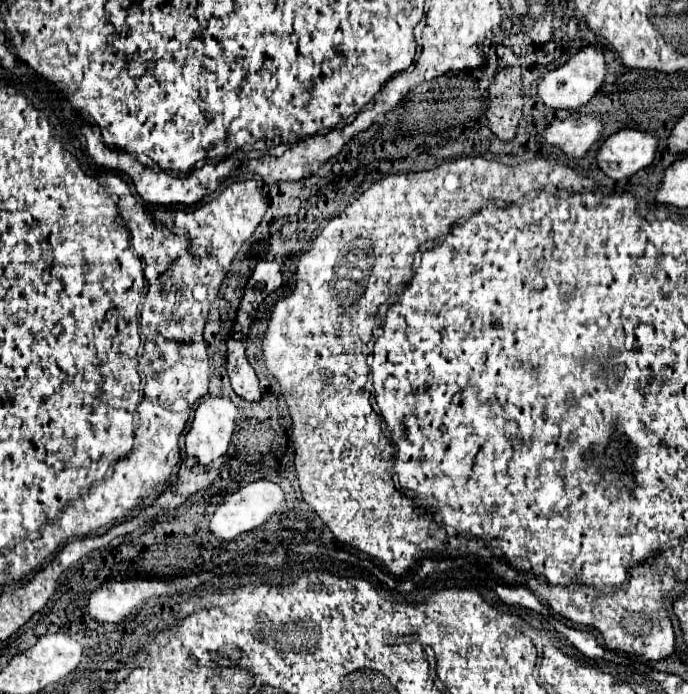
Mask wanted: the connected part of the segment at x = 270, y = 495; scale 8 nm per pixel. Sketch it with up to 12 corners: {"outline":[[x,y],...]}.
{"outline":[[252,482],[216,508],[222,540],[264,524],[286,502],[280,484]]}

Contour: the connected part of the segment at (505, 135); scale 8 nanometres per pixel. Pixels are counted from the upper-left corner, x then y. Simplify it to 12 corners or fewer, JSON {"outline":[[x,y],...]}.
{"outline":[[500,48],[490,84],[488,122],[500,140],[522,118],[522,66]]}

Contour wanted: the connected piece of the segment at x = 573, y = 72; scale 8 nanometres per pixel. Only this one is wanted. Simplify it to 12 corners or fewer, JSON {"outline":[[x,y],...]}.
{"outline":[[600,46],[548,72],[538,94],[550,108],[576,110],[606,78]]}

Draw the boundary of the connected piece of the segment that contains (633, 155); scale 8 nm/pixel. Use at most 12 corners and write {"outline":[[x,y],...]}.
{"outline":[[620,130],[600,146],[598,166],[614,180],[654,162],[654,132]]}

